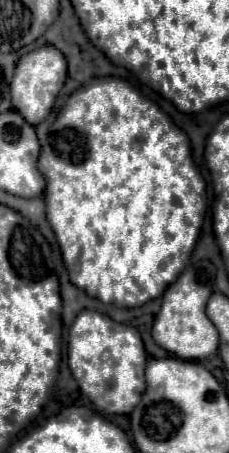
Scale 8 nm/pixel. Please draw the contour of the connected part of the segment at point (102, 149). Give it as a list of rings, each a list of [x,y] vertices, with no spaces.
[[[99,77],[91,79],[89,83],[85,83],[83,87],[79,87],[79,89],[69,97],[69,101],[65,103],[63,111],[59,113],[57,121],[55,121],[53,127],[51,127],[49,143],[51,143],[51,147],[49,147],[51,151],[43,151],[43,155],[39,157],[39,169],[41,169],[41,173],[43,173],[45,179],[47,179],[47,189],[45,189],[47,219],[49,219],[51,227],[53,227],[53,231],[55,231],[55,237],[57,237],[57,241],[59,241],[59,247],[61,247],[61,253],[63,253],[63,261],[65,261],[65,265],[67,265],[67,271],[69,271],[71,281],[73,281],[79,289],[83,289],[87,295],[91,295],[91,297],[95,297],[95,299],[99,299],[99,301],[103,301],[103,303],[115,303],[117,307],[139,307],[139,305],[143,305],[143,303],[147,303],[147,301],[153,301],[153,299],[161,297],[163,291],[165,291],[165,287],[167,287],[169,283],[173,283],[173,281],[179,277],[179,273],[183,271],[185,261],[191,257],[191,253],[193,253],[193,249],[195,249],[195,243],[197,243],[197,237],[199,237],[201,223],[203,223],[203,213],[205,213],[205,183],[203,183],[203,177],[199,175],[199,171],[193,167],[193,161],[191,161],[191,147],[189,147],[189,137],[187,137],[181,129],[179,129],[179,131],[175,129],[175,125],[171,123],[171,119],[163,113],[162,109],[159,109],[159,105],[156,105],[153,101],[143,96],[136,88],[127,83],[127,81],[115,77]]]

